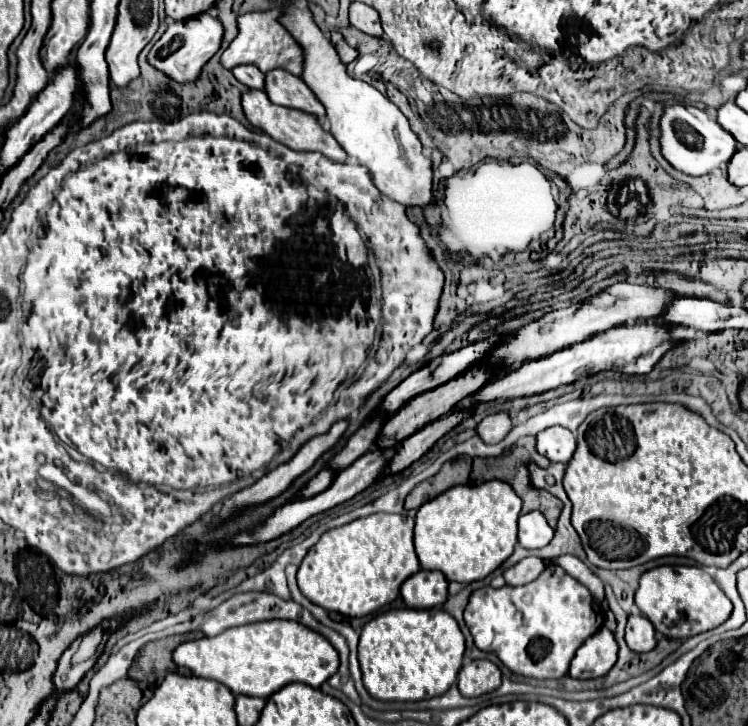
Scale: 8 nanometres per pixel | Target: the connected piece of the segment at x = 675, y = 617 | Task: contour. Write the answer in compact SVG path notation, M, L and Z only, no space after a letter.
M656 567L640 577L636 591L636 605L648 617L656 631L668 639L686 639L722 625L730 613L732 603L716 585L716 581L700 567Z

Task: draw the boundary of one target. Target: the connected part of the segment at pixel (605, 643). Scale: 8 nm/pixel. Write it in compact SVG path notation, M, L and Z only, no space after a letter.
M602 627L578 649L570 663L570 677L574 679L596 679L606 675L616 661L618 645L612 631Z

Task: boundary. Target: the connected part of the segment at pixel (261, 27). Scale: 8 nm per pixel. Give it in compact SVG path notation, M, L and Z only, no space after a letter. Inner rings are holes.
M270 9L270 11L246 13L246 15L238 17L238 35L230 43L230 47L222 53L222 65L226 69L232 69L236 65L250 63L250 65L256 65L264 73L268 73L272 69L286 69L292 75L302 75L304 51L294 41L294 37L286 31L286 27L278 21L280 15L282 15L280 9Z

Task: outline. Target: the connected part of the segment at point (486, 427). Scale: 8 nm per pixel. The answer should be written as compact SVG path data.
M494 413L494 415L488 415L484 417L478 427L476 427L476 433L478 437L484 441L484 443L498 443L502 441L512 429L512 419L508 413Z

